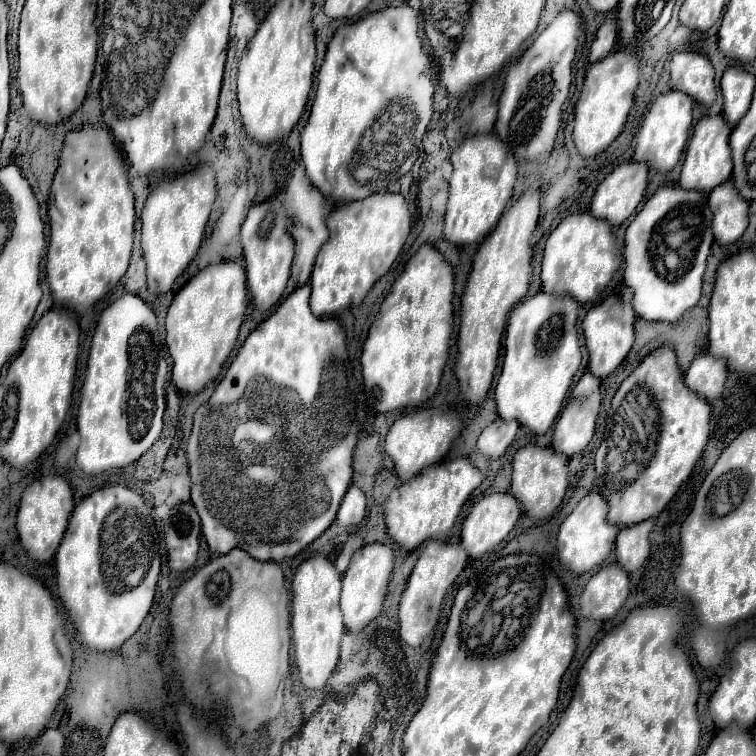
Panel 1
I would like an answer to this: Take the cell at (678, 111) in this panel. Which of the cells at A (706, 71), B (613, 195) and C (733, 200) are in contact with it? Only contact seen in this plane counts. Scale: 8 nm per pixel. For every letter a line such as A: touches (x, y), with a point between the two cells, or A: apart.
A: touches (688, 95)
B: touches (643, 162)
C: apart

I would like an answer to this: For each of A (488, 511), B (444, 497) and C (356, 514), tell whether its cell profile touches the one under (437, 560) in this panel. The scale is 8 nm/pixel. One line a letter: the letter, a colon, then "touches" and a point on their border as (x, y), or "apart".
A: touches (463, 547)
B: touches (435, 538)
C: apart

